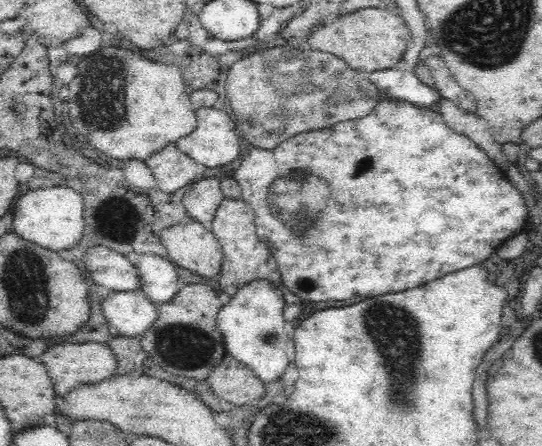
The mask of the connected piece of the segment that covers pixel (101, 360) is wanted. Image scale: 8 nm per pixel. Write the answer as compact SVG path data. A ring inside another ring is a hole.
M93 342L85 344L63 344L55 348L49 348L41 356L45 367L49 372L49 377L54 384L55 392L58 396L65 396L68 392L74 391L81 385L96 385L111 376L116 375L118 368L117 358L114 356L112 349L103 344Z

